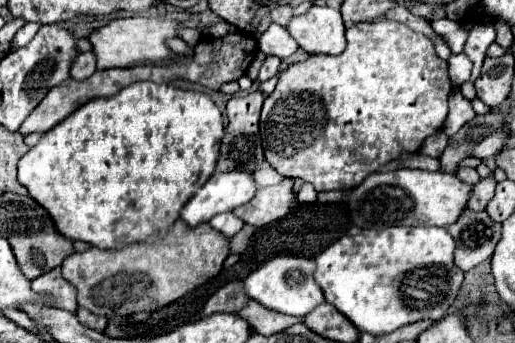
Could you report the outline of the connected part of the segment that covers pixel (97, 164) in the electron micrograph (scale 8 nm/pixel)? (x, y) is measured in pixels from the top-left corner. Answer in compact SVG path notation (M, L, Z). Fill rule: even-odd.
M137 82L133 86L127 86L119 94L111 98L95 98L81 108L77 108L71 116L67 116L63 122L59 122L55 128L45 132L39 140L37 146L33 146L21 160L19 160L19 184L27 188L29 196L35 198L51 216L55 222L55 228L59 234L71 240L83 240L91 246L97 246L101 250L113 250L113 248L123 248L135 242L155 242L155 238L163 236L173 222L179 218L181 208L187 204L187 200L211 178L215 172L217 160L219 160L219 150L221 150L221 140L223 140L223 116L215 102L203 94L203 92L191 92L191 90L179 90L169 84L155 84L155 82Z

